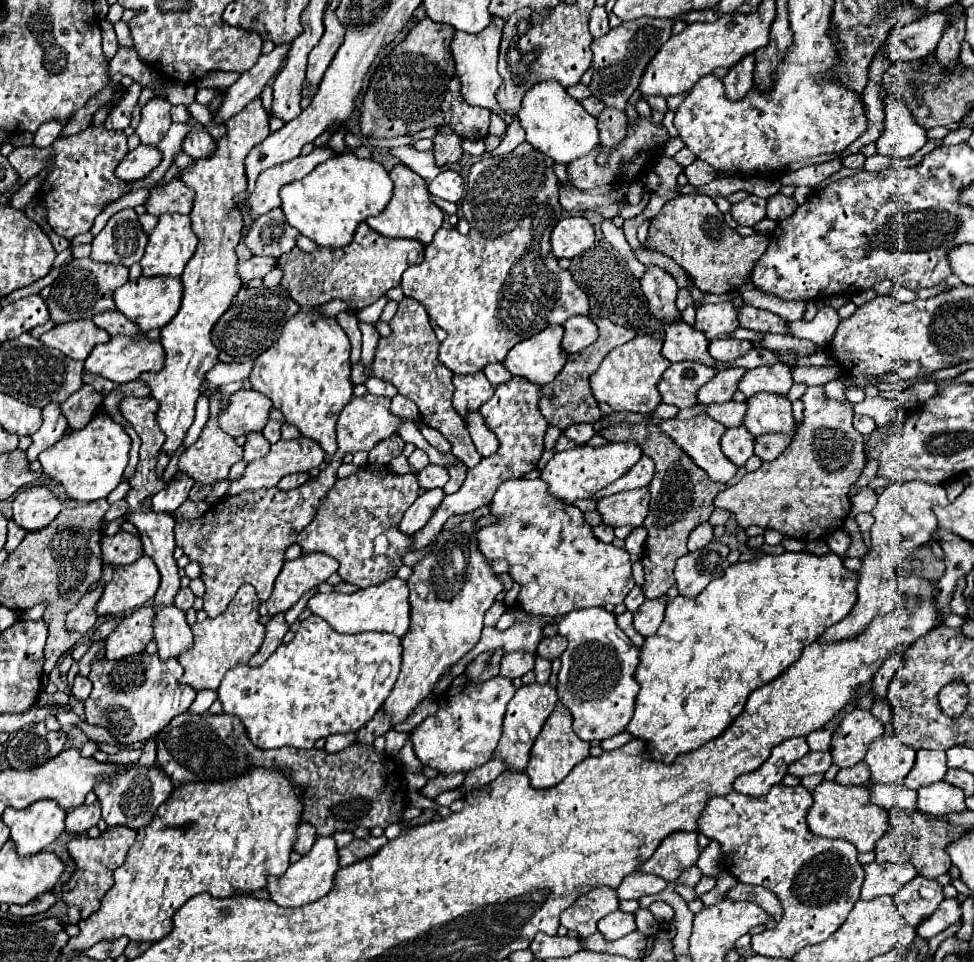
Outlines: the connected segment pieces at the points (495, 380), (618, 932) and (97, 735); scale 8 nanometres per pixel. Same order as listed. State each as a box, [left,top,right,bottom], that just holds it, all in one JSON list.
[[484,363,510,387],[598,911,636,941],[77,722,120,745]]

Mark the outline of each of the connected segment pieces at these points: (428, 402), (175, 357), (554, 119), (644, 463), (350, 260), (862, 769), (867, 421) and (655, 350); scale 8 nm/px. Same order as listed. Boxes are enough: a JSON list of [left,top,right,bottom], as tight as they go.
[[350,297,480,467],[140,97,270,455],[518,81,598,165],[591,455,654,499],[278,223,424,309],[836,761,870,785],[854,415,876,435],[592,335,672,413]]

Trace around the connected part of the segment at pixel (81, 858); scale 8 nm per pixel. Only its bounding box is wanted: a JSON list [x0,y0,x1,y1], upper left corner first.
[62,825,136,919]

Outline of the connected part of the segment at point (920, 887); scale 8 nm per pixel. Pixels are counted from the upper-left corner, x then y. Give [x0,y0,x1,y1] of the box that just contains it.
[896,875,942,927]

